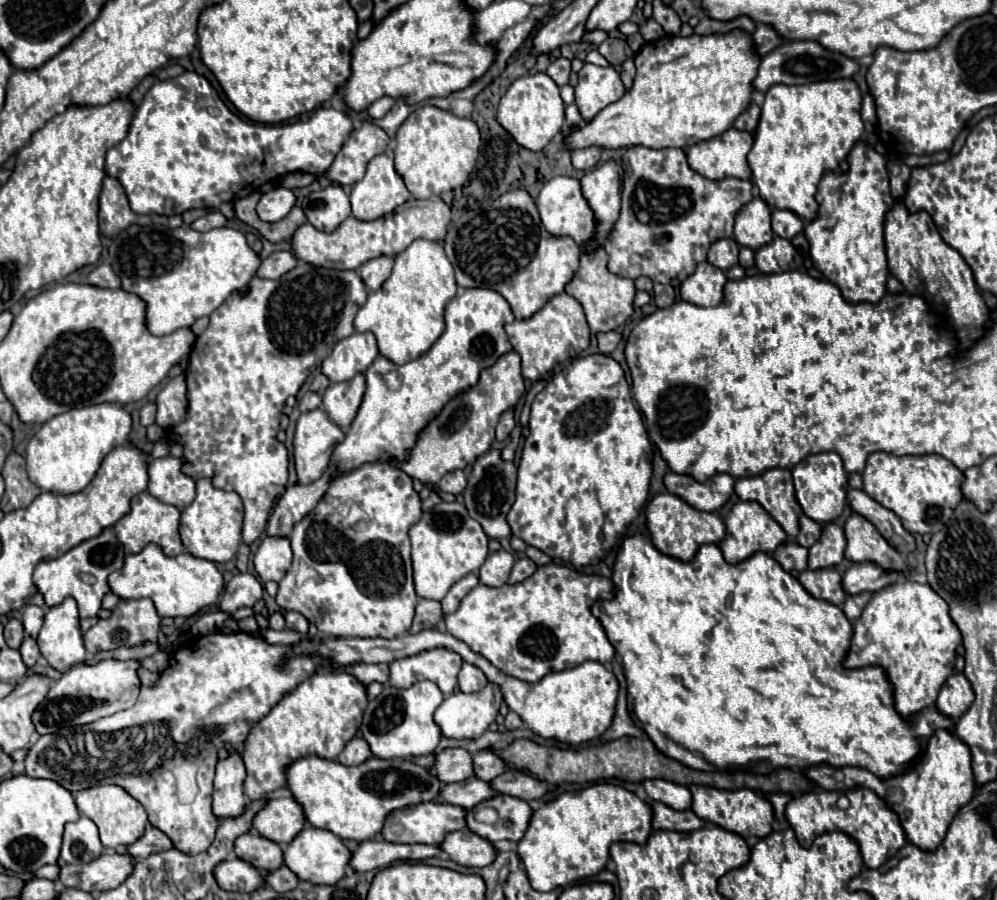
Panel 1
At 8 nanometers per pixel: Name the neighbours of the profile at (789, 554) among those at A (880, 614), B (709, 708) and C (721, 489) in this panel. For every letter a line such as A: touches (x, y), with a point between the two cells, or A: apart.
A: apart
B: touches (779, 563)
C: apart

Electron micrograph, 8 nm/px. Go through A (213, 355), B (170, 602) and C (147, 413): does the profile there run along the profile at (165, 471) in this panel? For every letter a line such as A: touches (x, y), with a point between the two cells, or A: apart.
A: touches (187, 473)
B: apart
C: apart

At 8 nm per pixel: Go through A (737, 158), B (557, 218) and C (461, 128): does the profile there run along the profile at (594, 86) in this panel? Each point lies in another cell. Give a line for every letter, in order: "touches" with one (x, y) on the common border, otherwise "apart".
A: apart
B: apart
C: apart

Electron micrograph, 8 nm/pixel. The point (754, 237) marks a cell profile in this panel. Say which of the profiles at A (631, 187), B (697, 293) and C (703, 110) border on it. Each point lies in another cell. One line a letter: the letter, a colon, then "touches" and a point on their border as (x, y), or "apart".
A: touches (739, 211)
B: apart
C: apart

